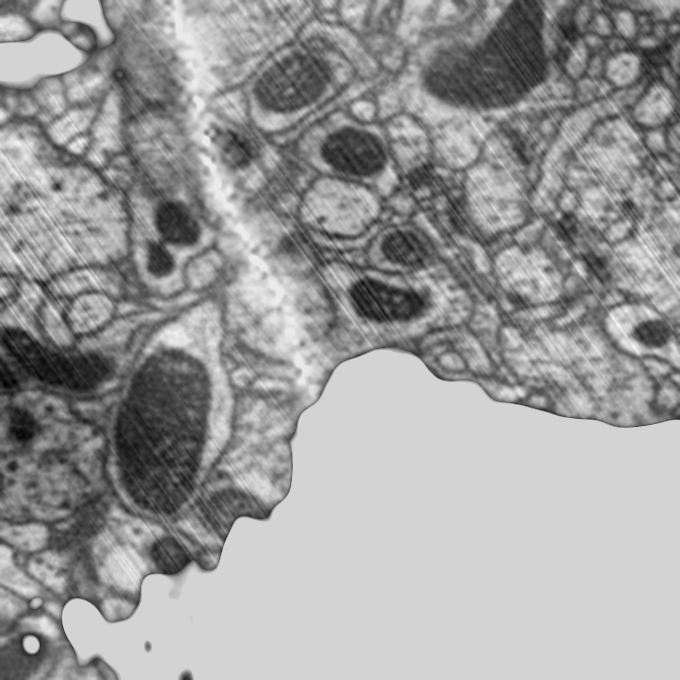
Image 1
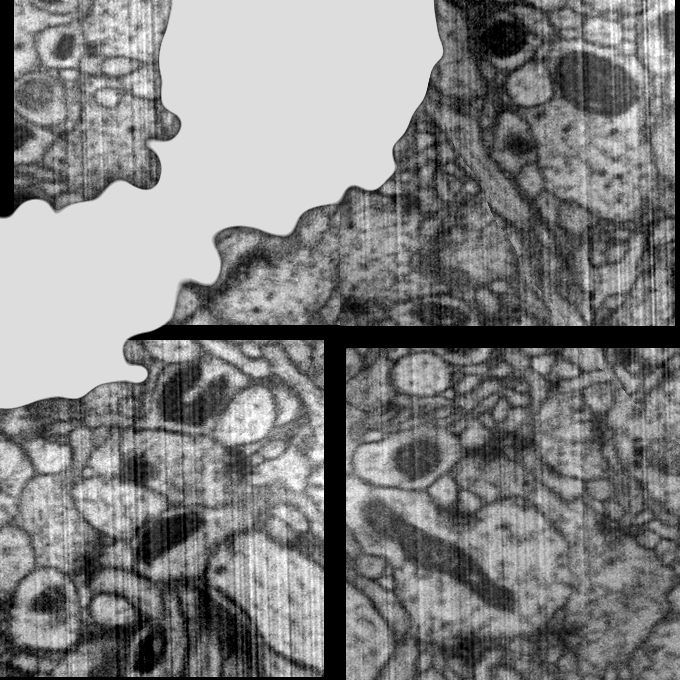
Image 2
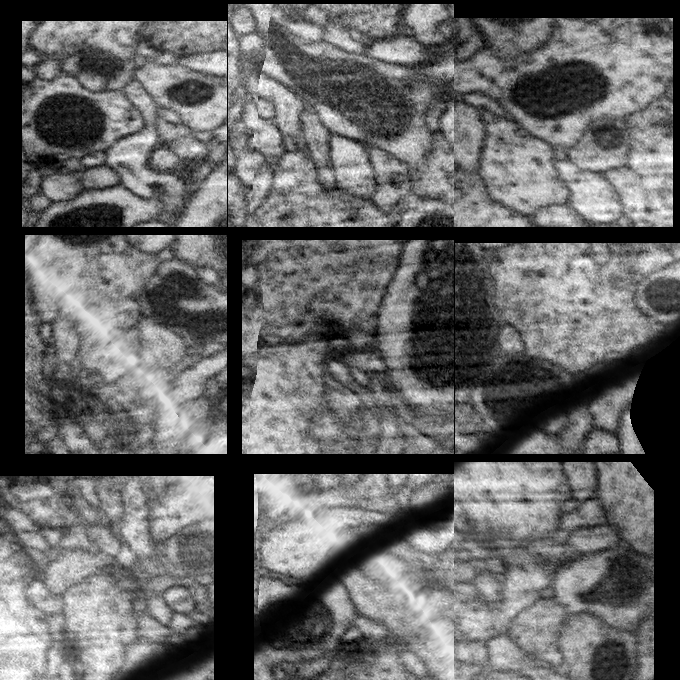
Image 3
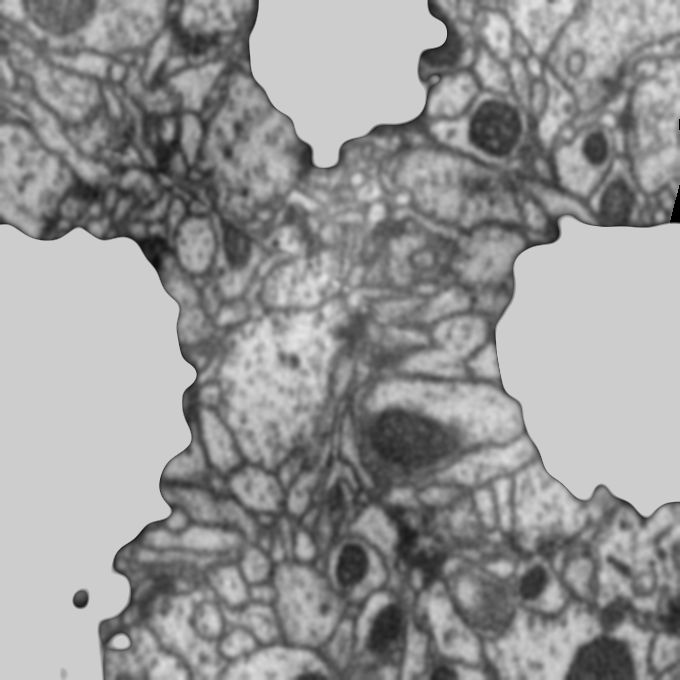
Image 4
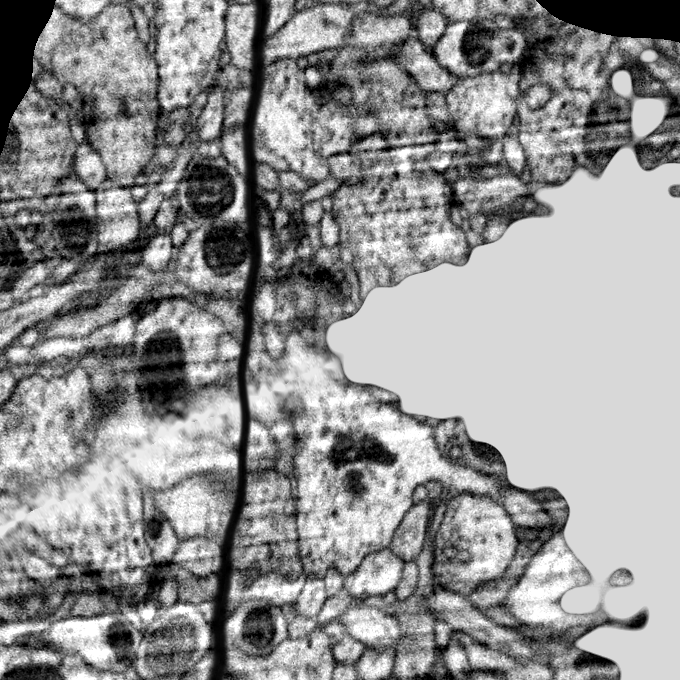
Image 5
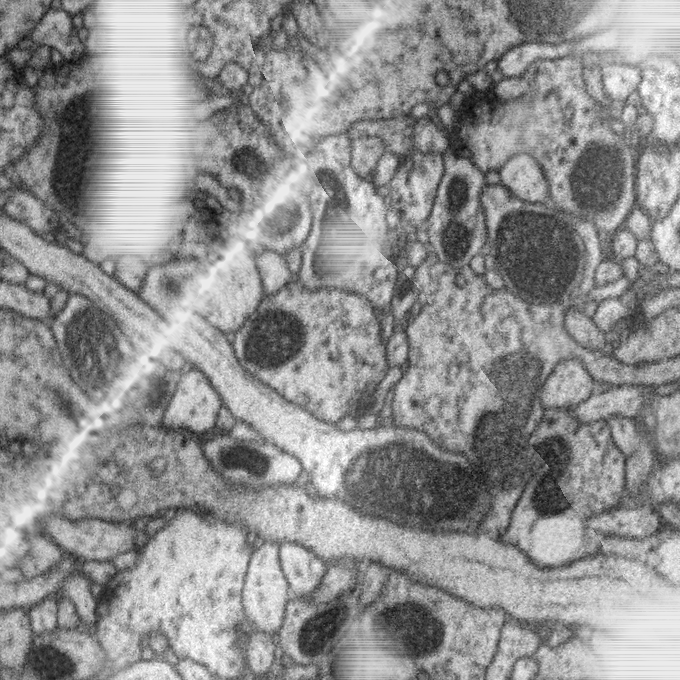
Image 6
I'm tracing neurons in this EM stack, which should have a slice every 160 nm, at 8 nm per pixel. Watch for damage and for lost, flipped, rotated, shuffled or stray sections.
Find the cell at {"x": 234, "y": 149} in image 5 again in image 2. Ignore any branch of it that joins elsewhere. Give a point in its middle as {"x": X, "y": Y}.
{"x": 529, "y": 86}

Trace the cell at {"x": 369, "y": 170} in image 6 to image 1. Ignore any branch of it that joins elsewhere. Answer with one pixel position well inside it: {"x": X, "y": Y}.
{"x": 463, "y": 340}

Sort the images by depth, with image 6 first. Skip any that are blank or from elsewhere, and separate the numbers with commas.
6, 1, 3, 2, 4, 5

